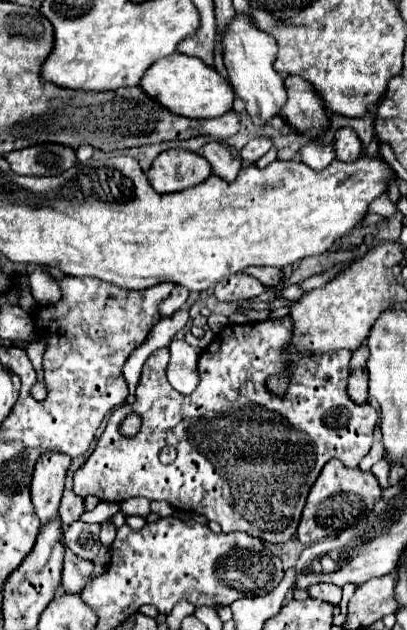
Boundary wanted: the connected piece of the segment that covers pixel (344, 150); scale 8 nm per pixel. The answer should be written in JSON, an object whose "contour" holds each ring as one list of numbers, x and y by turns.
{"contour":[[342,127,334,135,334,151,336,151,336,159,350,163,350,161,356,161,360,157,362,143,350,127]]}

